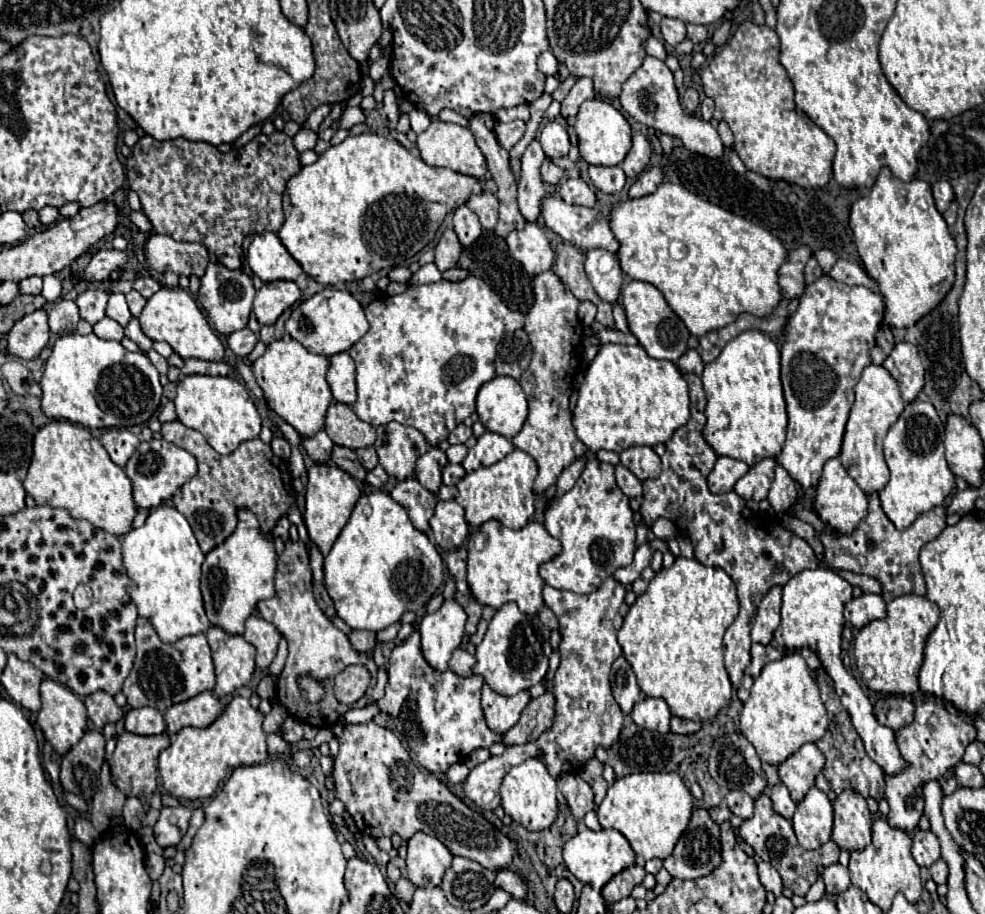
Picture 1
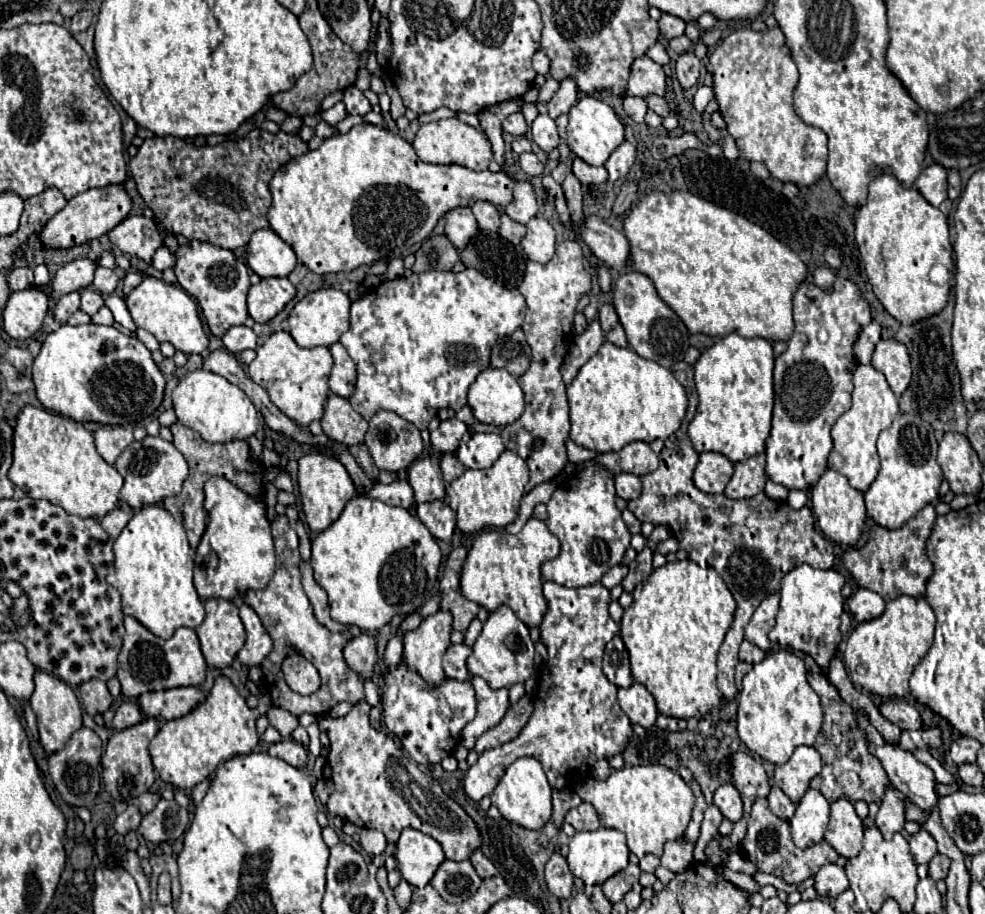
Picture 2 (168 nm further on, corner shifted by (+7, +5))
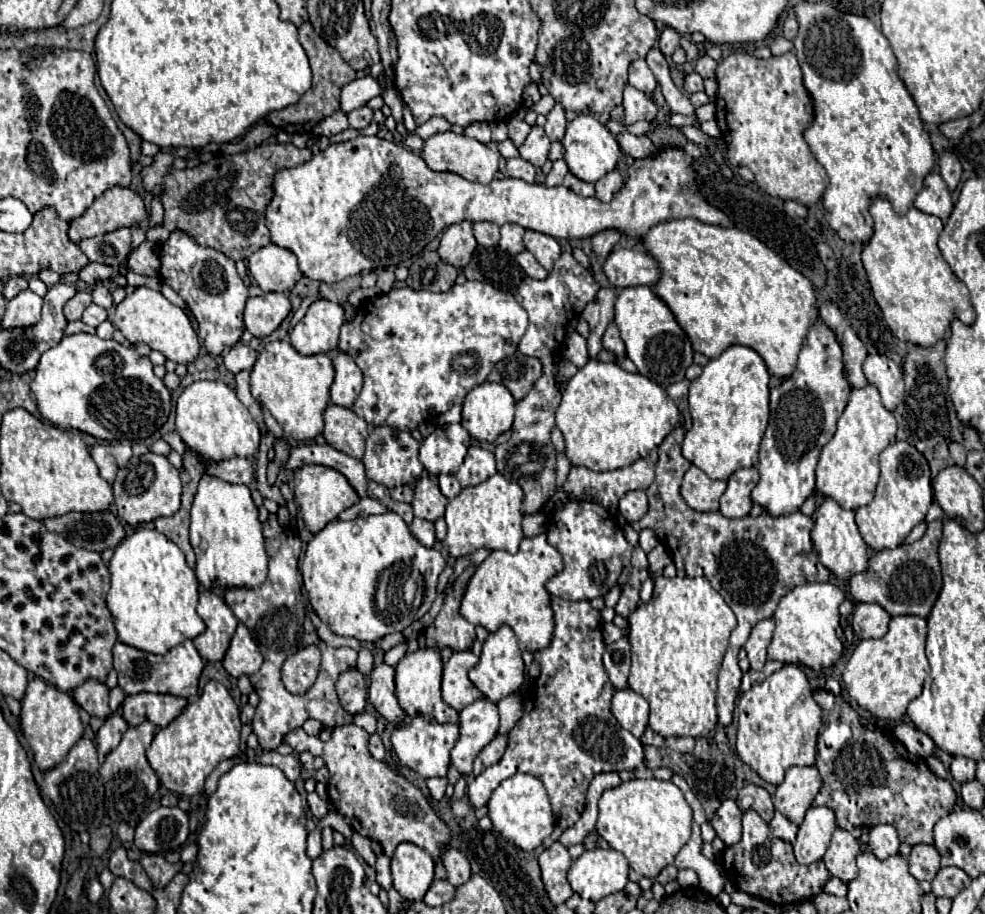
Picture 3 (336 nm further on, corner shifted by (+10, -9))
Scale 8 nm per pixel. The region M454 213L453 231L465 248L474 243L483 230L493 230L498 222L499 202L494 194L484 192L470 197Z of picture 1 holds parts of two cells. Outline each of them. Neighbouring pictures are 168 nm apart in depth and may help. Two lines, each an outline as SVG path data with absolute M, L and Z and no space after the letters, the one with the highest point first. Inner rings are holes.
M484 192L470 197L465 203L479 217L483 230L493 230L498 222L499 202L494 194Z
M465 204L457 207L453 213L453 231L463 248L470 246L483 233L483 226L480 224L479 217Z

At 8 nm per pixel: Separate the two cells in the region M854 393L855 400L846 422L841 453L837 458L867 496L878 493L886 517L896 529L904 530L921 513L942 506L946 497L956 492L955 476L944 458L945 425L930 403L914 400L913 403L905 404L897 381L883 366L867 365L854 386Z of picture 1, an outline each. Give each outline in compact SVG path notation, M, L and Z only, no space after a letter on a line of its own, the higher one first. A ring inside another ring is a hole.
M870 364L862 371L854 386L855 400L850 410L842 440L842 448L837 457L867 496L882 491L890 480L890 470L883 454L883 441L886 434L905 409L898 383L880 365Z
M914 400L913 403L905 404L900 418L884 438L883 454L890 470L890 480L878 492L878 497L882 510L896 529L910 527L921 513L942 506L946 497L956 492L955 476L944 458L944 428L934 406Z

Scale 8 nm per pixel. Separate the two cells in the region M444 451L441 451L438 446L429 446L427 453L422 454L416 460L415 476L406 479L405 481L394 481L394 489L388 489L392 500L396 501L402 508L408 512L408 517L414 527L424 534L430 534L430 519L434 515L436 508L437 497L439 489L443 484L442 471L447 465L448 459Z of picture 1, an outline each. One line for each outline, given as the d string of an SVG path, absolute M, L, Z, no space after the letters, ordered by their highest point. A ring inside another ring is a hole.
M429 446L427 453L422 454L416 460L415 479L418 479L422 486L434 495L438 495L443 484L442 471L448 463L446 456L438 446Z
M415 476L405 481L394 481L396 487L388 489L392 500L396 501L408 512L408 517L414 527L424 534L430 534L430 519L434 515L437 497L428 491Z

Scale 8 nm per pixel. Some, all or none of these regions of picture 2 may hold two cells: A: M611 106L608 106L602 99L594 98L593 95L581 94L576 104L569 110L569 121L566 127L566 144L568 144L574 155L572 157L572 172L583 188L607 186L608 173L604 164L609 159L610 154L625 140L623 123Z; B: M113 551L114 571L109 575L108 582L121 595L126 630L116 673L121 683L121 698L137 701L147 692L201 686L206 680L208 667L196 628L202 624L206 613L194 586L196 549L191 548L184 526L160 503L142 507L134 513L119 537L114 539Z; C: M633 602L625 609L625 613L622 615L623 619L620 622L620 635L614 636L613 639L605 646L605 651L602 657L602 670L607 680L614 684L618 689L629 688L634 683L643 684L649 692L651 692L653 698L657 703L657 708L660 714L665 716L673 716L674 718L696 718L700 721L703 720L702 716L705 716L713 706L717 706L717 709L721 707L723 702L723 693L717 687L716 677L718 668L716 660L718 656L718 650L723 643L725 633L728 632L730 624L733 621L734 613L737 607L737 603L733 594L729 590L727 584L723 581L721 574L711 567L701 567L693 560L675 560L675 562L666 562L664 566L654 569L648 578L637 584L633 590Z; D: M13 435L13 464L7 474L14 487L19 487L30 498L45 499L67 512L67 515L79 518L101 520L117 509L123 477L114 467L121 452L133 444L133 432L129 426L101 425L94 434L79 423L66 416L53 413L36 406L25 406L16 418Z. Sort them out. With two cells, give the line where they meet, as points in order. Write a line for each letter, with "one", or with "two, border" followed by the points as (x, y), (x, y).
A: two, border (574, 156), (577, 155), (591, 165), (603, 165)
B: two, border (124, 615), (132, 615), (158, 637), (165, 639), (179, 627), (185, 626), (195, 629)
C: two, border (620, 635), (628, 654), (630, 674), (634, 682)
D: two, border (94, 434), (93, 441), (96, 451), (113, 465)

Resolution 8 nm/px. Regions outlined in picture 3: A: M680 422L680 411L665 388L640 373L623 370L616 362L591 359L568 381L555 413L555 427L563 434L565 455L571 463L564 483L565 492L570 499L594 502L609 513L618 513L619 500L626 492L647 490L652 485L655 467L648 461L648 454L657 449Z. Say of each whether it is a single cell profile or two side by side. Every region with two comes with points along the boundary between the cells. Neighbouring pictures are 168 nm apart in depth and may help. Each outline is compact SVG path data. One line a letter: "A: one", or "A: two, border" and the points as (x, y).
A: two, border (646, 459), (638, 458), (628, 465), (606, 471), (593, 471), (582, 466), (571, 467)

